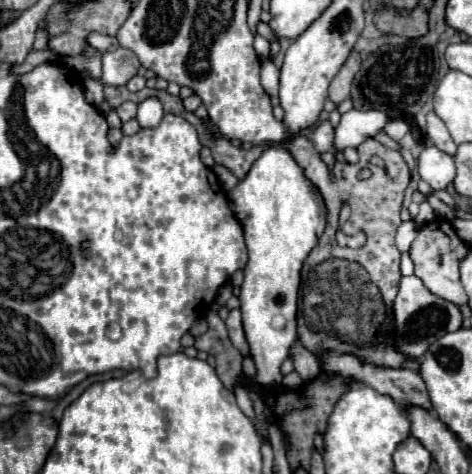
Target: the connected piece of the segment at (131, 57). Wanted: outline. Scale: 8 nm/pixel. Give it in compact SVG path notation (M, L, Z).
M117 48L113 52L103 54L103 76L101 82L109 86L123 86L139 72L139 60L131 50Z

